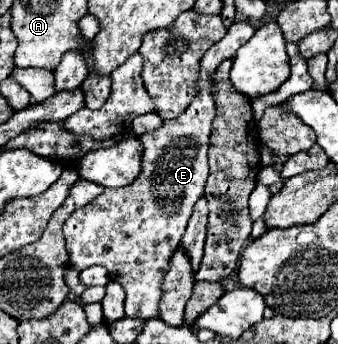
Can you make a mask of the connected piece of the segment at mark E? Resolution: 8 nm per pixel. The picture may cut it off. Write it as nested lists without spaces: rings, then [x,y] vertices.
[[[241,20],[231,24],[227,34],[215,42],[201,58],[201,72],[197,80],[197,96],[187,106],[187,110],[175,118],[175,120],[163,120],[159,128],[153,132],[147,132],[139,136],[139,142],[143,146],[141,152],[141,172],[139,176],[121,188],[105,188],[91,204],[75,210],[67,222],[63,224],[63,234],[67,240],[67,252],[69,252],[69,266],[75,270],[101,264],[107,268],[109,278],[119,282],[125,288],[125,312],[129,318],[157,318],[159,316],[159,304],[163,296],[163,278],[169,270],[171,256],[179,248],[179,240],[183,238],[183,232],[187,228],[189,216],[193,212],[195,202],[203,196],[205,180],[209,174],[207,168],[207,146],[209,146],[209,134],[211,134],[211,122],[215,118],[215,100],[213,100],[213,74],[217,72],[221,60],[233,58],[237,48],[243,46],[251,36],[255,34],[255,28]]]

